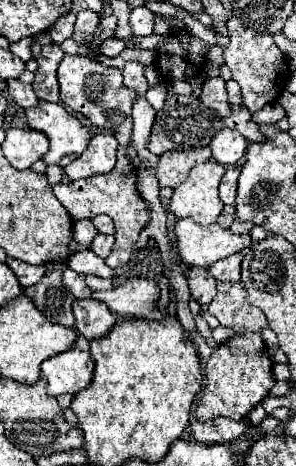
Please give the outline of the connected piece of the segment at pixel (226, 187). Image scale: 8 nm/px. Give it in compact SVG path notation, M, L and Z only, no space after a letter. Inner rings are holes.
M228 168L228 172L222 176L222 184L220 184L220 200L228 206L234 206L234 198L236 198L236 180L238 180L240 168Z

